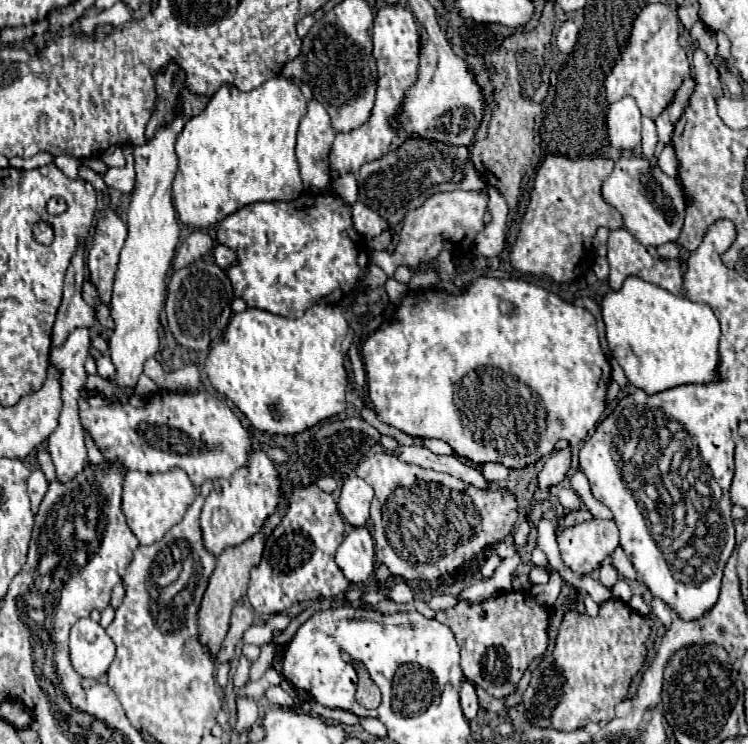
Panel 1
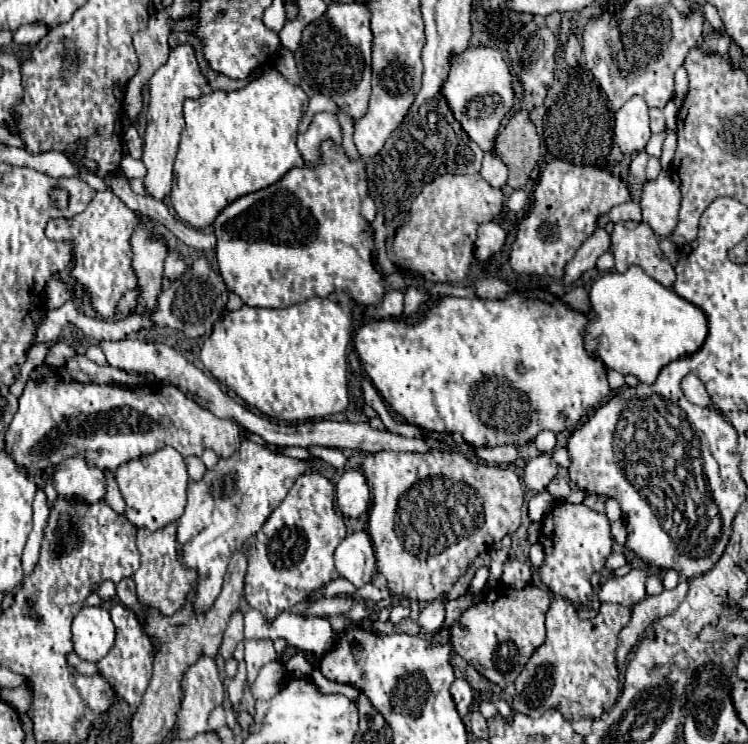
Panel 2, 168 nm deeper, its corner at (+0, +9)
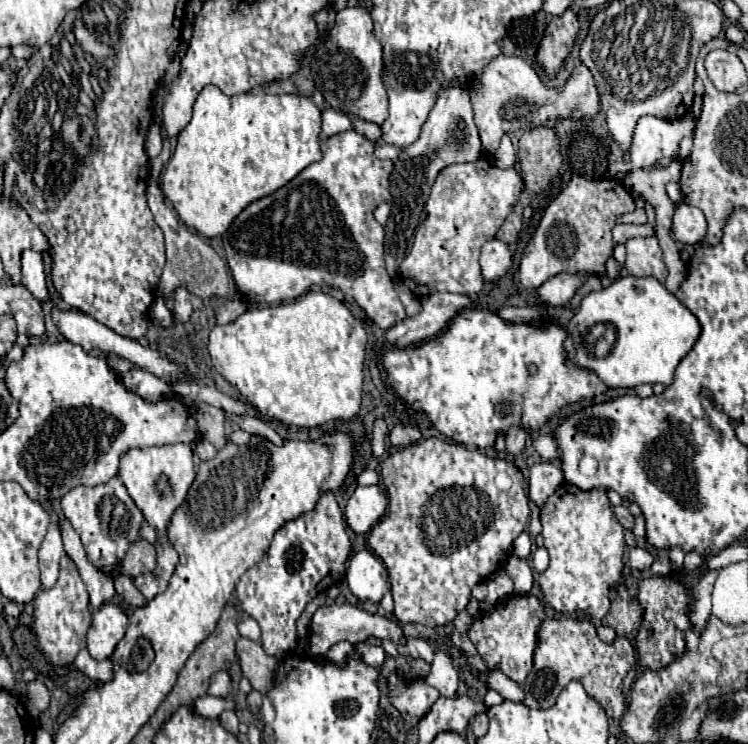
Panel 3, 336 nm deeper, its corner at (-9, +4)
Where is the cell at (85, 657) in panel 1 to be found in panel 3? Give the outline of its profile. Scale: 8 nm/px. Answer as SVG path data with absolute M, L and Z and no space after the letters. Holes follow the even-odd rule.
M106 602L92 614L88 628L88 650L96 660L106 660L114 652L116 644L124 638L128 628L128 616L116 602Z

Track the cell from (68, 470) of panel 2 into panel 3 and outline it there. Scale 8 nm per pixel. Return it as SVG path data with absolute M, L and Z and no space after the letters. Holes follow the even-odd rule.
M112 478L108 484L94 486L94 488L78 486L70 490L62 498L62 512L70 520L76 534L80 536L88 560L106 574L116 572L128 548L142 538L140 526L144 522L144 516L128 496L120 478Z

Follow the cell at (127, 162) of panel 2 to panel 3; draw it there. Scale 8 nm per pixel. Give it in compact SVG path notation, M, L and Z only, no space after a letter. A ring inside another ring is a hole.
M208 84L196 98L192 120L178 134L176 150L162 174L162 192L188 228L194 228L206 238L222 236L250 202L276 192L306 166L322 158L320 126L320 110L308 96L270 96L264 92L226 96L220 88Z

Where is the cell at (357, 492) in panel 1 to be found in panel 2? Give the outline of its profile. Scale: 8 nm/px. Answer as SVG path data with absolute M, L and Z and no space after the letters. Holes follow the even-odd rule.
M347 469L337 483L337 509L345 517L359 517L369 509L369 485L359 469Z

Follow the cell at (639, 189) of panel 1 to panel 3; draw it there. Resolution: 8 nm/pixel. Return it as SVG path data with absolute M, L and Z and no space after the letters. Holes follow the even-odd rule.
M680 204L680 208L674 212L674 224L672 224L672 234L680 244L698 244L706 238L706 216L688 204Z

